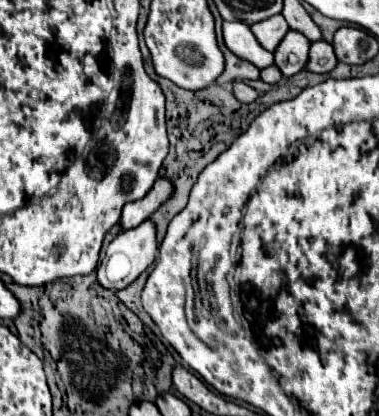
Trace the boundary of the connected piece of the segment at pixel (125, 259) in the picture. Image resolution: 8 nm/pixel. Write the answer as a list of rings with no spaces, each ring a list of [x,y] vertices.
[[[145,220],[143,224],[121,232],[109,246],[105,252],[105,258],[101,260],[99,268],[97,268],[97,280],[101,286],[109,288],[109,290],[121,290],[127,288],[127,284],[131,284],[147,266],[153,264],[153,260],[157,258],[159,252],[159,242],[157,242],[157,230],[155,224],[151,220]]]

